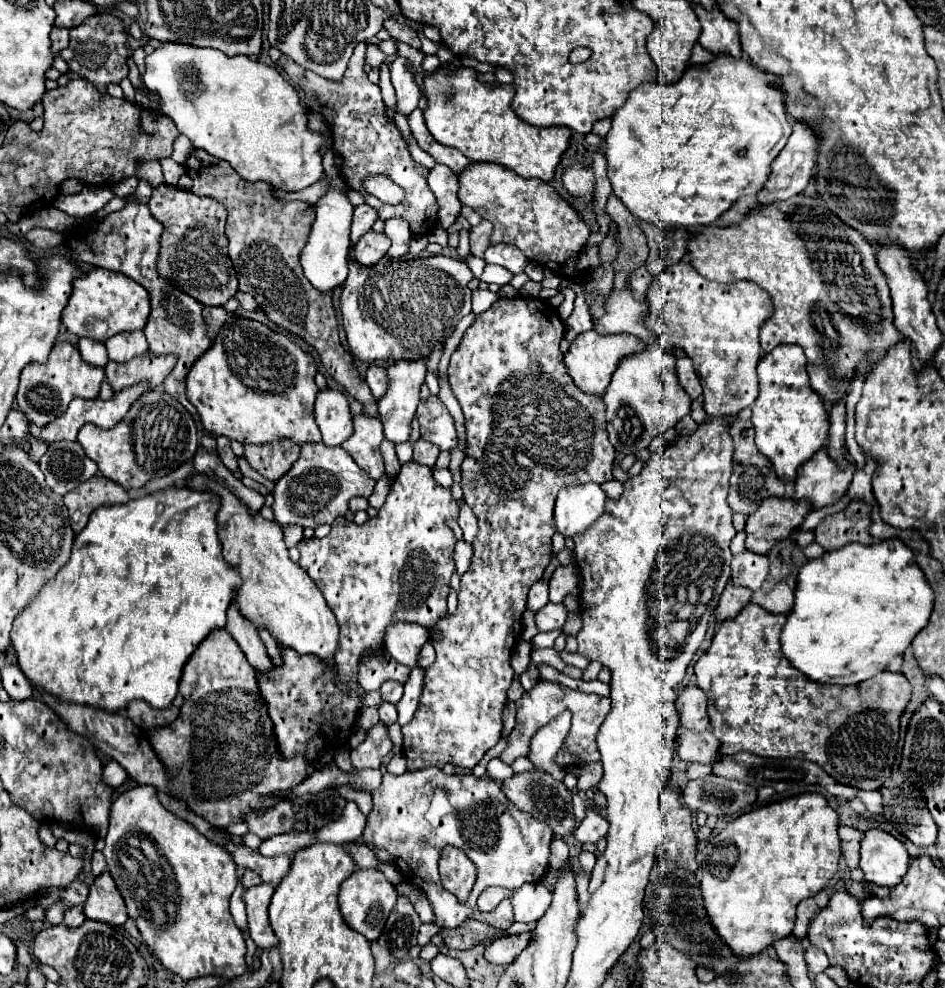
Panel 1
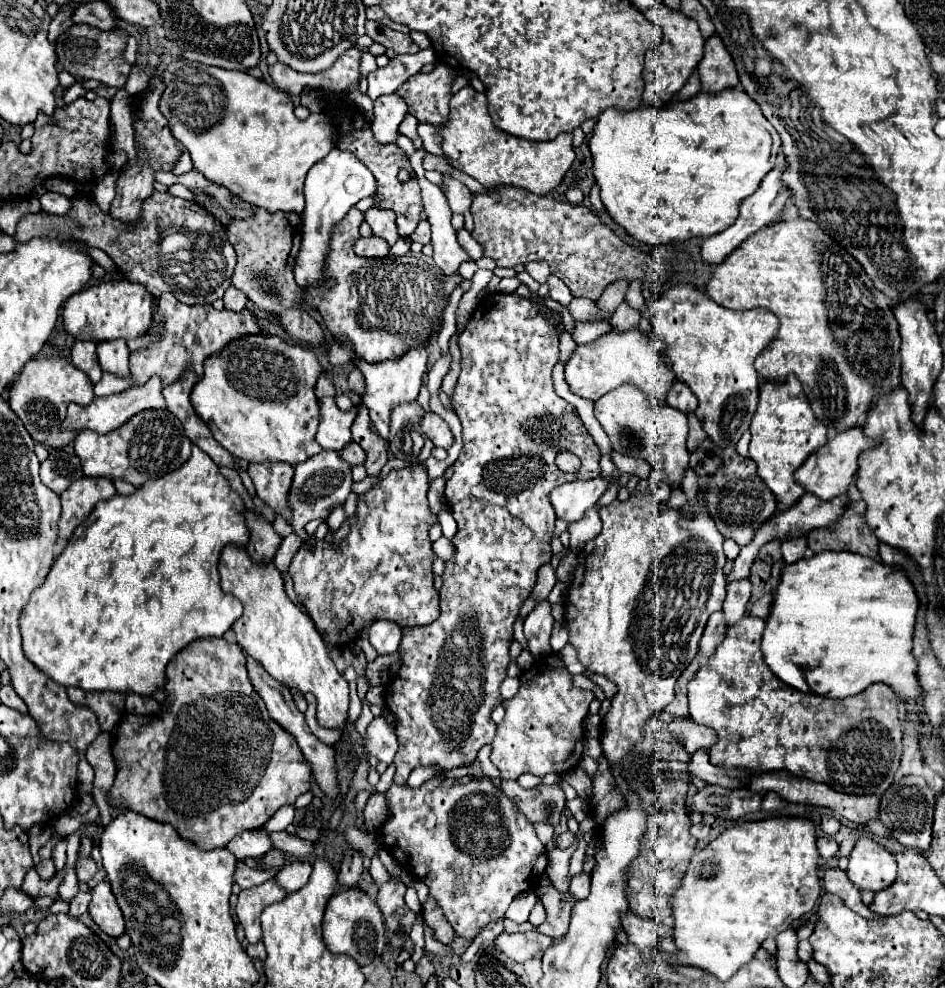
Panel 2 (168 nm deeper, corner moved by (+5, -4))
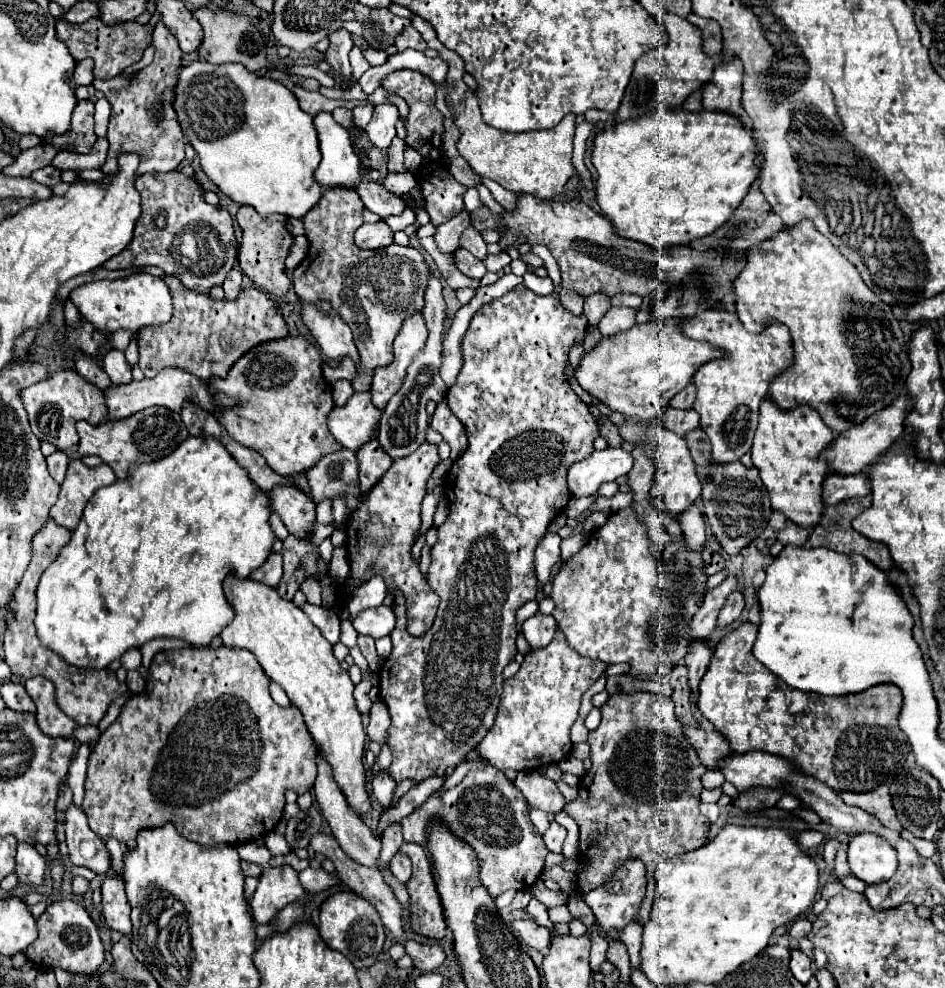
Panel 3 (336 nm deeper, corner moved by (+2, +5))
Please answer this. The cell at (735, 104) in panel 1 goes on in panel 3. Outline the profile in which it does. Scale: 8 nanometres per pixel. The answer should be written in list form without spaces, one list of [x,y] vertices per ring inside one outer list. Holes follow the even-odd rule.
[[[684,108],[664,110],[662,120],[660,112],[648,112],[604,128],[592,142],[592,164],[598,170],[596,202],[624,238],[640,240],[658,250],[688,244],[694,238],[712,234],[732,218],[734,210],[758,178],[758,162],[762,156],[756,152],[752,134],[754,130],[746,128],[744,120],[734,114],[714,110],[688,112]]]

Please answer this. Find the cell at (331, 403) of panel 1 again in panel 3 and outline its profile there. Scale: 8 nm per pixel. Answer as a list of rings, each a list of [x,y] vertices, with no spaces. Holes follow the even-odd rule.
[[[354,392],[344,406],[330,410],[328,428],[344,448],[356,452],[374,434],[378,418],[380,410],[372,404],[370,392]]]

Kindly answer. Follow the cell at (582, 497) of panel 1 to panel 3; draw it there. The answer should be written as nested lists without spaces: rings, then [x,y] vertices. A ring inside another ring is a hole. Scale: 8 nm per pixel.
[[[606,448],[568,468],[568,492],[574,498],[596,494],[602,482],[616,480],[632,470],[632,454],[624,448]]]

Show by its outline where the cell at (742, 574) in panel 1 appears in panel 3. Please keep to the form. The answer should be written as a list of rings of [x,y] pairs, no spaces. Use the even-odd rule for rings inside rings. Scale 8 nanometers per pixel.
[[[736,590],[726,598],[726,604],[722,606],[722,610],[718,614],[718,626],[732,624],[742,614],[742,610],[744,610],[744,594],[740,590]]]

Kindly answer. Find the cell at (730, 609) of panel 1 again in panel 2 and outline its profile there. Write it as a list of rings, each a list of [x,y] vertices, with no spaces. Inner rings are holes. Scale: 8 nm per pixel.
[[[717,611],[709,617],[707,621],[707,627],[705,627],[705,633],[701,637],[701,643],[699,643],[699,655],[701,657],[709,657],[717,645],[723,641],[725,637],[725,623],[723,623],[723,613]]]

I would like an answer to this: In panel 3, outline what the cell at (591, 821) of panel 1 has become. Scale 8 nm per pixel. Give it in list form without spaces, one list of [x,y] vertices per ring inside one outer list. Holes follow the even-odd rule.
[[[552,822],[550,824],[550,828],[546,830],[546,834],[544,834],[544,842],[546,842],[546,848],[550,850],[550,852],[562,852],[562,844],[564,844],[564,840],[566,840],[566,828],[564,826],[560,826],[558,822]]]

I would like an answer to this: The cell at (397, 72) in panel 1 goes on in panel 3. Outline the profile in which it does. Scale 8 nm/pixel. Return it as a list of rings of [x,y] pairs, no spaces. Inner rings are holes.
[[[380,104],[374,108],[374,116],[364,128],[368,140],[376,148],[388,148],[396,136],[396,122],[400,120],[400,112],[394,104]]]

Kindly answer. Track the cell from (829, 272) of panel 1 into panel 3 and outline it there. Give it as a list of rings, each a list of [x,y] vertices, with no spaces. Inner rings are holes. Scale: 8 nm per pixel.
[[[804,218],[796,226],[782,228],[776,236],[748,248],[744,258],[746,264],[734,280],[738,318],[752,332],[758,332],[760,324],[764,326],[768,318],[776,318],[790,328],[792,336],[794,360],[770,384],[770,394],[780,408],[808,404],[818,410],[834,434],[840,434],[904,394],[910,358],[904,332],[892,314],[892,306],[882,302],[878,294],[864,284],[858,268],[850,264],[810,220]]]

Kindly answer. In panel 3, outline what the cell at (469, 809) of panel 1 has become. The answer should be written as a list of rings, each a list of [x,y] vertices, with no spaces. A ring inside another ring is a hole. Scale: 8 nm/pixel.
[[[486,766],[482,770],[472,770],[458,786],[434,792],[422,806],[404,816],[400,824],[406,842],[416,842],[426,848],[430,824],[436,820],[442,822],[456,838],[476,850],[480,864],[478,878],[490,896],[498,898],[510,888],[528,890],[538,880],[544,868],[544,858],[550,852],[528,812],[530,808],[522,792],[516,790],[498,768]]]

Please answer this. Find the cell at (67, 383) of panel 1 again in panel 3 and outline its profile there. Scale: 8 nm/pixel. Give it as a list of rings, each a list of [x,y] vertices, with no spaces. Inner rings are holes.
[[[60,368],[52,376],[44,378],[42,382],[24,388],[20,392],[20,398],[28,412],[32,432],[40,440],[52,442],[58,450],[66,450],[78,444],[78,432],[76,432],[78,420],[86,420],[90,424],[100,424],[102,418],[106,420],[104,392],[70,368]]]

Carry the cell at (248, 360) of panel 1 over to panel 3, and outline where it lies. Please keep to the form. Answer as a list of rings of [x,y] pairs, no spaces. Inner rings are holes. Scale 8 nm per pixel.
[[[286,336],[254,346],[234,362],[226,378],[208,380],[208,388],[212,390],[212,394],[226,394],[236,402],[234,408],[220,408],[218,412],[214,412],[216,420],[236,442],[264,456],[268,466],[280,476],[306,472],[308,468],[312,468],[312,464],[316,464],[316,458],[340,448],[338,440],[328,432],[326,426],[326,414],[332,410],[334,402],[332,388],[322,376],[322,356],[316,344],[312,344],[304,336]]]

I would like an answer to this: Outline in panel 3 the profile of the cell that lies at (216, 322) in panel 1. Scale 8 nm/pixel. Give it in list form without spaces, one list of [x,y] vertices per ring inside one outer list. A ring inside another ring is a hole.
[[[164,276],[164,282],[172,294],[172,320],[160,326],[146,326],[136,334],[140,362],[138,366],[150,378],[164,366],[176,366],[200,380],[208,380],[214,374],[226,376],[228,368],[248,348],[264,342],[284,338],[288,334],[286,322],[270,296],[258,288],[246,288],[234,302],[212,300],[208,294],[198,294],[182,286],[174,276]]]

